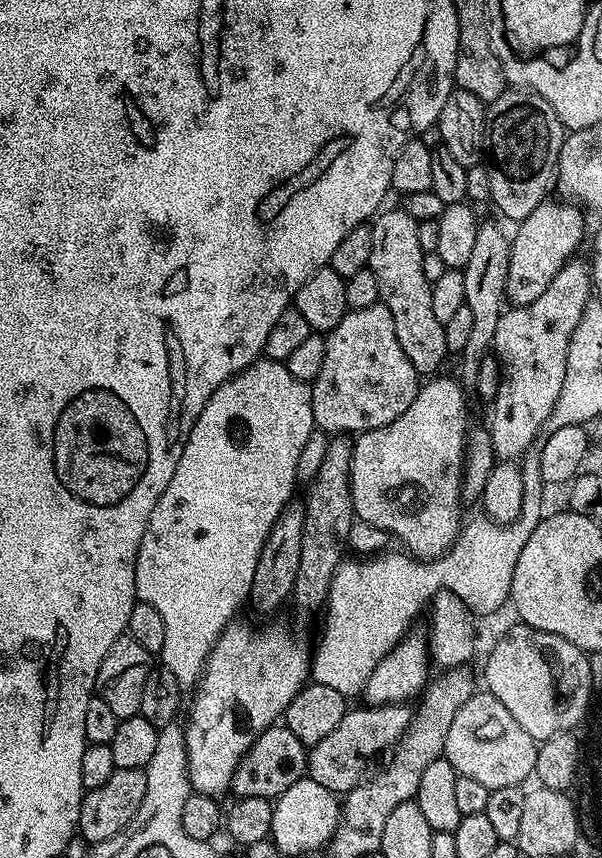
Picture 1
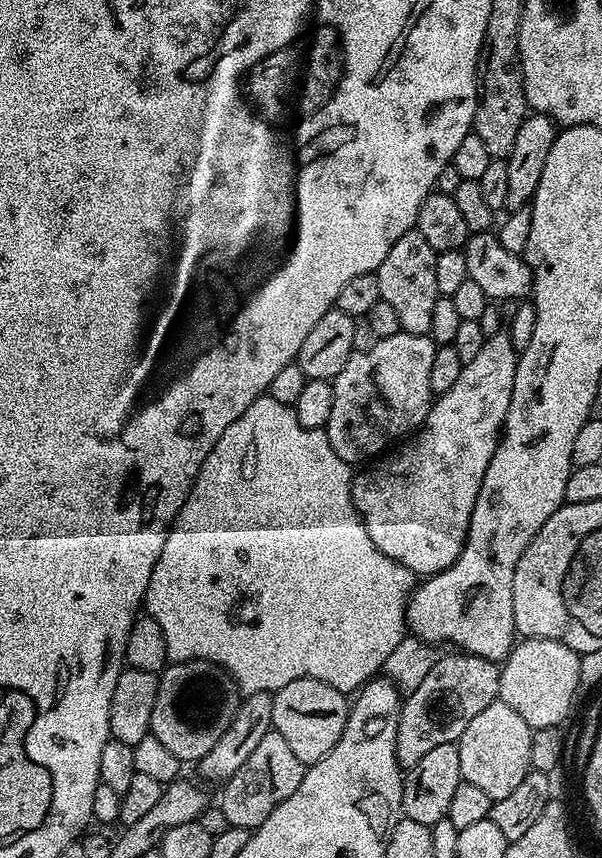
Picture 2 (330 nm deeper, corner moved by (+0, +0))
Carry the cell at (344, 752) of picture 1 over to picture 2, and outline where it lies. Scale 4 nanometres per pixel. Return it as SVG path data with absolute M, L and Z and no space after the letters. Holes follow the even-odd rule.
M484 654L442 655L418 687L403 697L396 735L396 760L401 769L414 766L438 746L456 744L470 726L474 714L486 710L500 695L500 669L497 661Z

